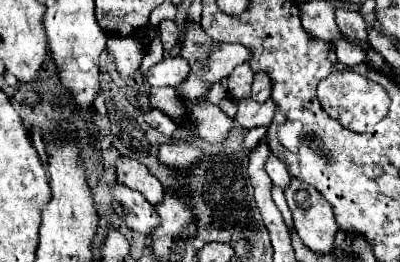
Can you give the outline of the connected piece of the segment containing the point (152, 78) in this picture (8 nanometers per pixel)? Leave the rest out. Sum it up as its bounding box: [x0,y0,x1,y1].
[145,57,189,87]

